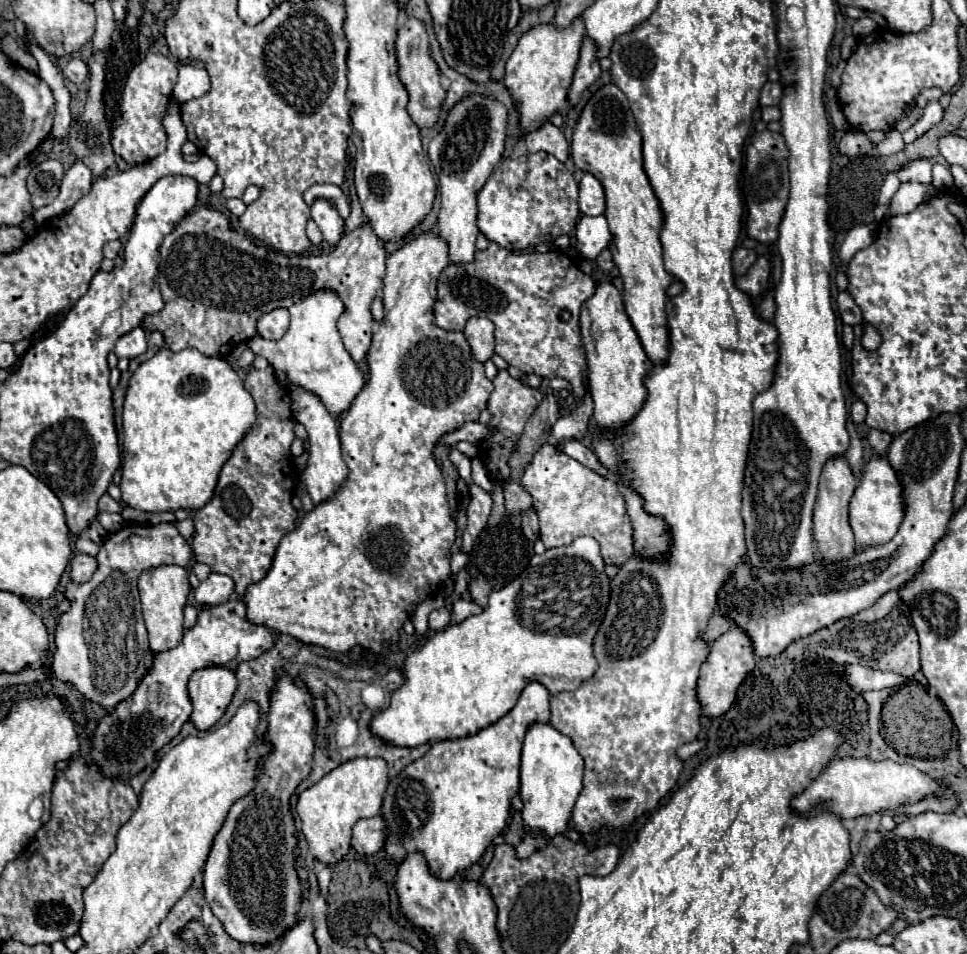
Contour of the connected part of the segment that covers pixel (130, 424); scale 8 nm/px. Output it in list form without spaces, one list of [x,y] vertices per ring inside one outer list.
[[[159,349],[149,361],[141,363],[139,369],[133,373],[131,381],[129,381],[129,391],[123,403],[123,431],[125,431],[125,439],[123,439],[123,479],[121,479],[121,493],[123,493],[123,503],[139,509],[139,511],[151,511],[151,513],[159,513],[159,511],[177,511],[177,509],[193,509],[197,511],[199,507],[203,507],[215,491],[219,473],[223,463],[231,457],[233,449],[243,441],[243,437],[249,433],[251,425],[255,423],[255,401],[251,397],[251,393],[243,387],[241,377],[237,375],[237,371],[227,363],[227,359],[223,357],[207,357],[203,353],[199,353],[197,349],[185,349],[185,351],[171,351],[171,349]]]

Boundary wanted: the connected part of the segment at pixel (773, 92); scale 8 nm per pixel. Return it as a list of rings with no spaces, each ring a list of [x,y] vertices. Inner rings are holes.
[[[765,83],[761,89],[761,107],[779,103],[779,83]]]

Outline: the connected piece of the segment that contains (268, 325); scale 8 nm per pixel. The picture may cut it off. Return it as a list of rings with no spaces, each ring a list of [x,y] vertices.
[[[275,309],[271,313],[265,313],[259,323],[257,331],[261,333],[263,339],[281,339],[289,327],[289,311],[287,309]]]

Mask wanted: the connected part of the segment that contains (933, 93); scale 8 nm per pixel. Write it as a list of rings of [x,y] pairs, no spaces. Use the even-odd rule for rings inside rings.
[[[923,89],[923,91],[919,93],[919,97],[915,99],[915,105],[925,107],[931,99],[939,99],[941,95],[943,95],[943,91],[939,91],[939,89]]]

